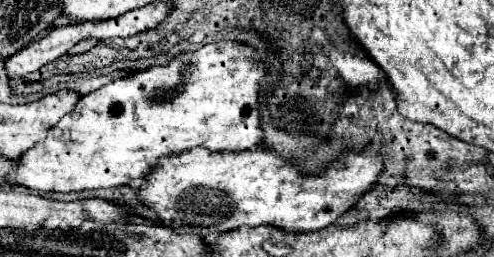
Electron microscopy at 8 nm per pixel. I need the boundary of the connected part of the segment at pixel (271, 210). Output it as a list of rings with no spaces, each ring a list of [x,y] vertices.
[[[375,141],[363,153],[343,153],[339,161],[331,163],[319,177],[305,177],[291,167],[291,161],[267,151],[237,151],[237,153],[207,153],[207,149],[189,149],[179,155],[161,157],[155,167],[143,177],[143,183],[137,191],[139,201],[157,213],[157,221],[161,225],[171,227],[175,233],[195,233],[201,239],[213,233],[233,231],[241,225],[259,227],[271,225],[283,229],[287,233],[307,233],[319,231],[331,223],[335,223],[345,211],[349,211],[363,193],[375,187],[375,181],[381,171],[379,157],[379,141]]]

